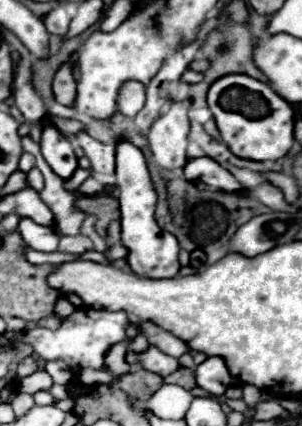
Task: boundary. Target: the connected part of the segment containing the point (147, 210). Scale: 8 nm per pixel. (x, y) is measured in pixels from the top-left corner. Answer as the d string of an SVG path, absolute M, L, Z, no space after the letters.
M119 141L117 143L117 189L119 189L119 203L121 203L121 243L129 249L127 261L131 265L131 271L141 277L151 279L169 279L175 277L179 271L179 243L171 233L165 233L155 223L155 203L157 193L153 189L147 161L139 147L135 147L131 141Z

